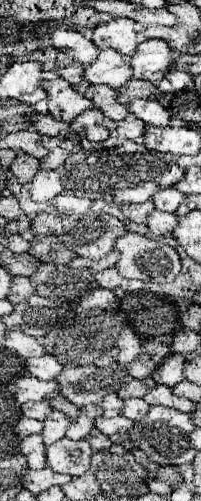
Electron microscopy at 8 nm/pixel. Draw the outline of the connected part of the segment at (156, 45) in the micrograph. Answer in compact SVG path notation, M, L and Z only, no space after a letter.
M160 39L142 41L136 47L134 55L128 57L134 79L144 79L152 83L160 81L170 71L170 53L172 49L168 47L166 41Z

